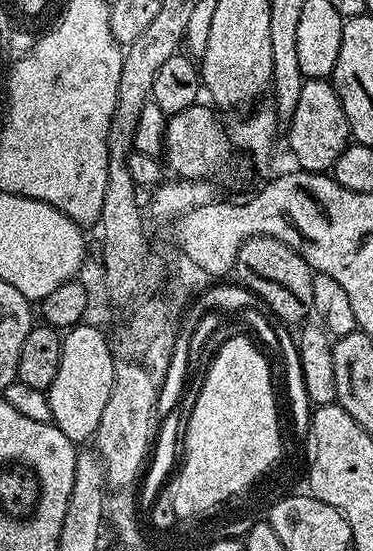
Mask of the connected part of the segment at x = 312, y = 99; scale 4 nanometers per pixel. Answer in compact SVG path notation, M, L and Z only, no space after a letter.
M308 79L303 82L301 98L297 100L297 109L293 109L293 117L286 131L287 143L299 162L296 164L302 170L327 173L334 168L337 157L341 157L341 153L353 139L334 82L327 79Z

